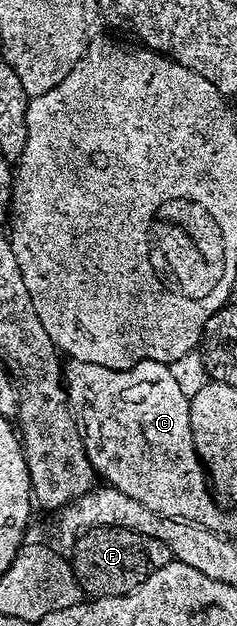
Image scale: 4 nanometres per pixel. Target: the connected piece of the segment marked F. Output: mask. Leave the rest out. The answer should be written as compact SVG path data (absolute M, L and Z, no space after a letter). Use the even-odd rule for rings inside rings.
M96 525L89 536L83 535L75 545L73 568L80 580L100 585L103 591L126 591L141 584L152 572L152 558L148 556L144 534L123 525Z

